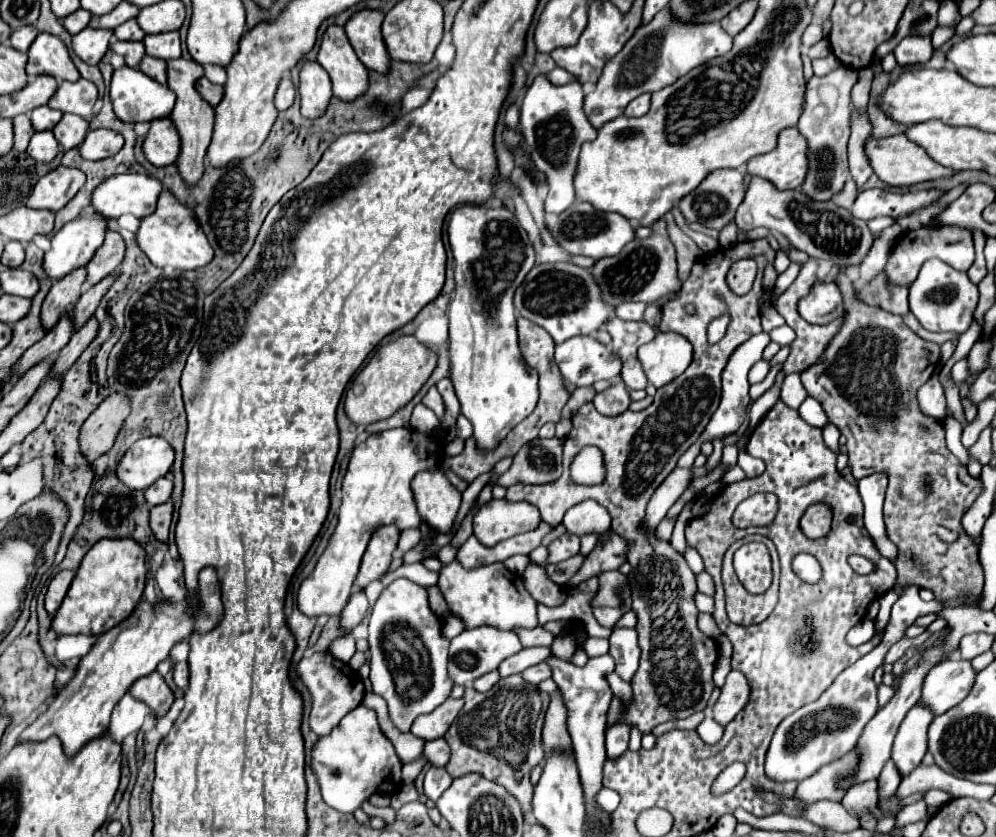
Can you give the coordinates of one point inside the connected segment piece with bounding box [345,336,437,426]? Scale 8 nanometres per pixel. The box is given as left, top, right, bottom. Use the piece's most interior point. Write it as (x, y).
(395, 374)

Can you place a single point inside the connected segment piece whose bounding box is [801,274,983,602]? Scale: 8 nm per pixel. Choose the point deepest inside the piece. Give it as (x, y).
(866, 381)

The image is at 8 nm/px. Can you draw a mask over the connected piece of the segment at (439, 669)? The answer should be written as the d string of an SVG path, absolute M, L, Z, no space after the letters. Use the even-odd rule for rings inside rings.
M407 578L393 580L379 596L369 618L369 654L373 692L385 698L389 716L401 732L409 732L413 720L443 704L453 688L447 676L449 640L441 634L441 622L429 608L427 590ZM405 624L407 630L389 630Z

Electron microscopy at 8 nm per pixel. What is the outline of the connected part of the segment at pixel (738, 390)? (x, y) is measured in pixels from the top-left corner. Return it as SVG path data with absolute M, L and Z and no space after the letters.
M761 332L761 334L753 336L753 338L749 338L747 342L743 342L743 344L731 354L731 358L729 358L729 362L727 362L727 366L725 366L725 370L723 370L723 394L721 394L721 404L719 404L719 408L715 410L715 414L713 414L711 422L707 424L705 432L701 434L701 438L679 458L677 466L681 466L681 468L691 468L693 462L695 462L695 458L697 458L697 454L701 452L701 444L703 444L703 442L707 442L707 440L711 442L711 440L715 440L715 438L725 438L725 436L735 434L735 432L739 430L739 426L743 424L745 414L747 414L747 404L751 402L751 398L749 398L749 382L747 382L749 368L763 356L763 350L765 350L765 346L767 346L769 342L771 342L771 340L769 340L769 334Z

